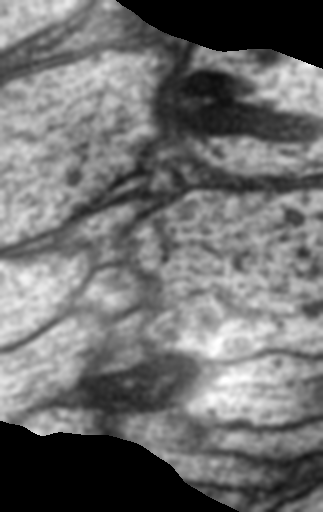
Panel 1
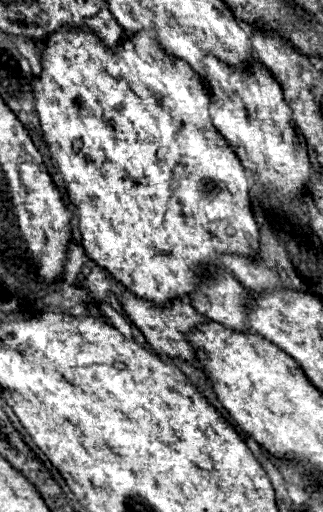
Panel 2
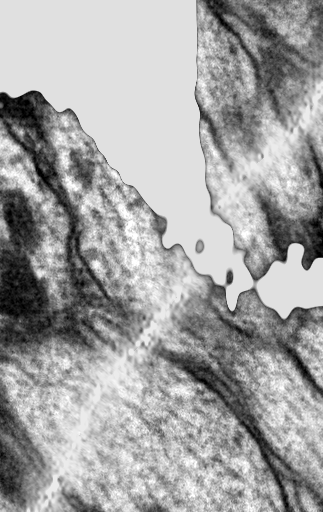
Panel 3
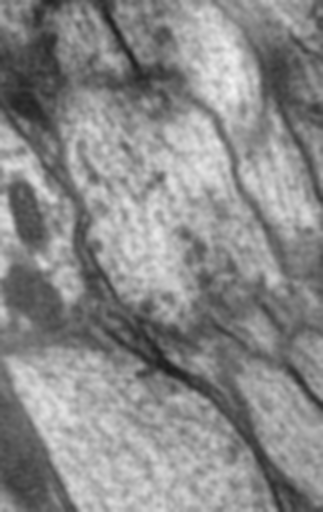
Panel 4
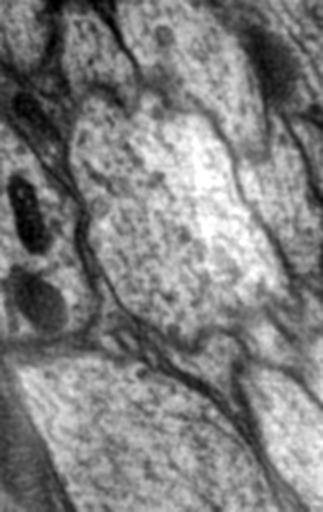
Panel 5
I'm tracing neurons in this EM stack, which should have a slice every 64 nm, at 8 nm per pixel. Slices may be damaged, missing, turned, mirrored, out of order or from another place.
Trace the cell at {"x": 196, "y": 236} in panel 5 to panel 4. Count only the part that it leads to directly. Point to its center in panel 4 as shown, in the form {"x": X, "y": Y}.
{"x": 180, "y": 244}

